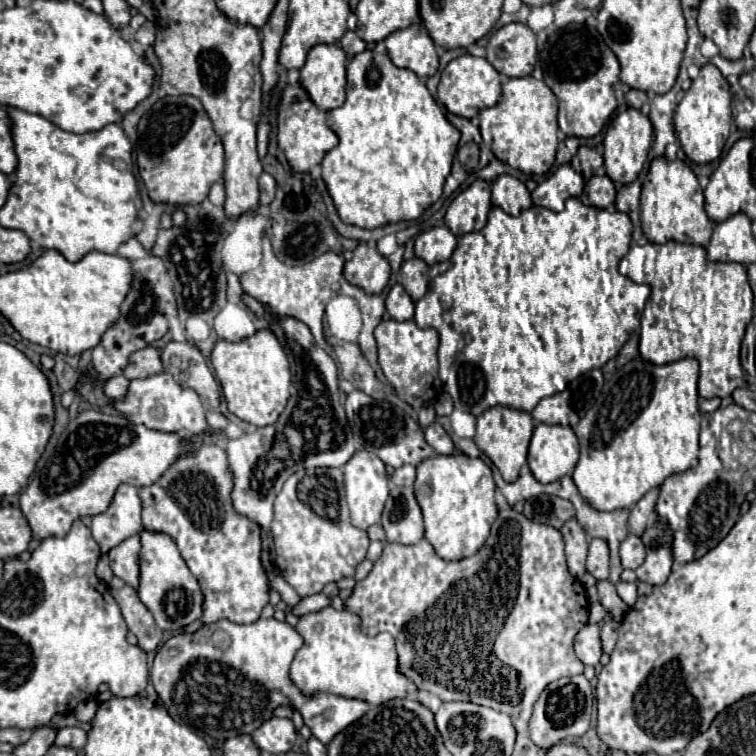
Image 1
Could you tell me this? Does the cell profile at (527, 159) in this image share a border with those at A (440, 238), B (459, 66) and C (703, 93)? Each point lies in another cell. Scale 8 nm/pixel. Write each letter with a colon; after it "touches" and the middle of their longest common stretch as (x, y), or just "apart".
A: apart
B: touches (496, 102)
C: apart

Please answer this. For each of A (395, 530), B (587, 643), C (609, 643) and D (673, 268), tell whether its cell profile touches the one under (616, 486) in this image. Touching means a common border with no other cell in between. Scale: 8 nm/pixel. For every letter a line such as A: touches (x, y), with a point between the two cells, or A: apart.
A: apart
B: apart
C: apart
D: touches (675, 361)

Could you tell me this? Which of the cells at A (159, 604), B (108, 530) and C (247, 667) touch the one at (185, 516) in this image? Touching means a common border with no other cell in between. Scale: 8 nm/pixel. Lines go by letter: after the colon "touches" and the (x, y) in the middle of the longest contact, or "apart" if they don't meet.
A: touches (185, 562)
B: touches (142, 508)
C: touches (232, 621)

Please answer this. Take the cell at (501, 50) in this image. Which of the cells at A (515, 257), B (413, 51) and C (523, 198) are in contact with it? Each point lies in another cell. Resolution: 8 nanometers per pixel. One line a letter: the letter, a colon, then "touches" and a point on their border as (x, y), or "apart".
A: apart
B: apart
C: apart

